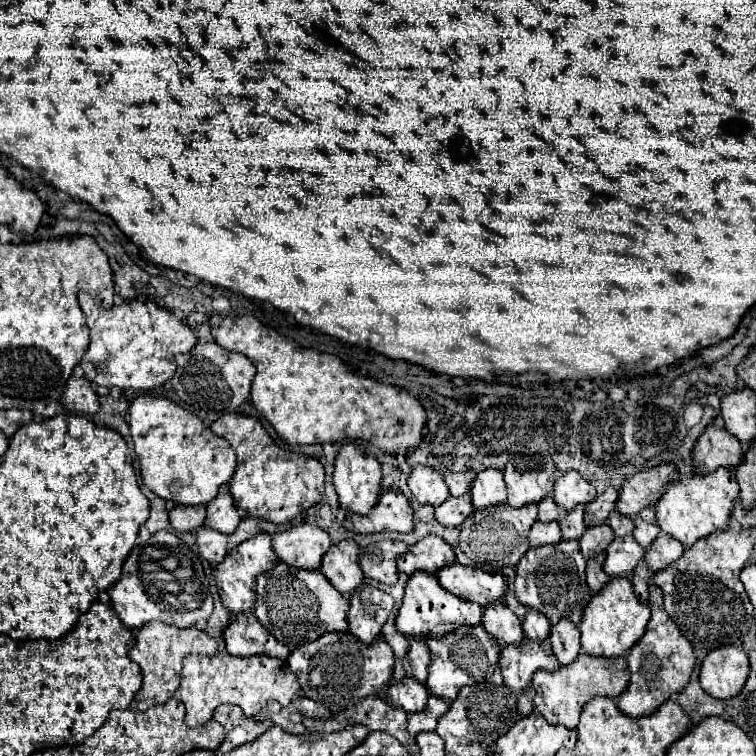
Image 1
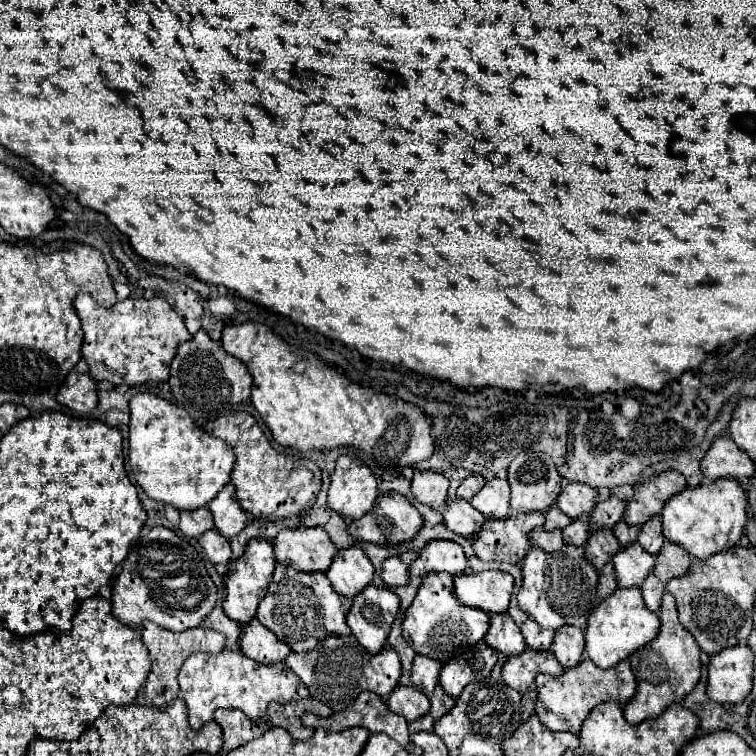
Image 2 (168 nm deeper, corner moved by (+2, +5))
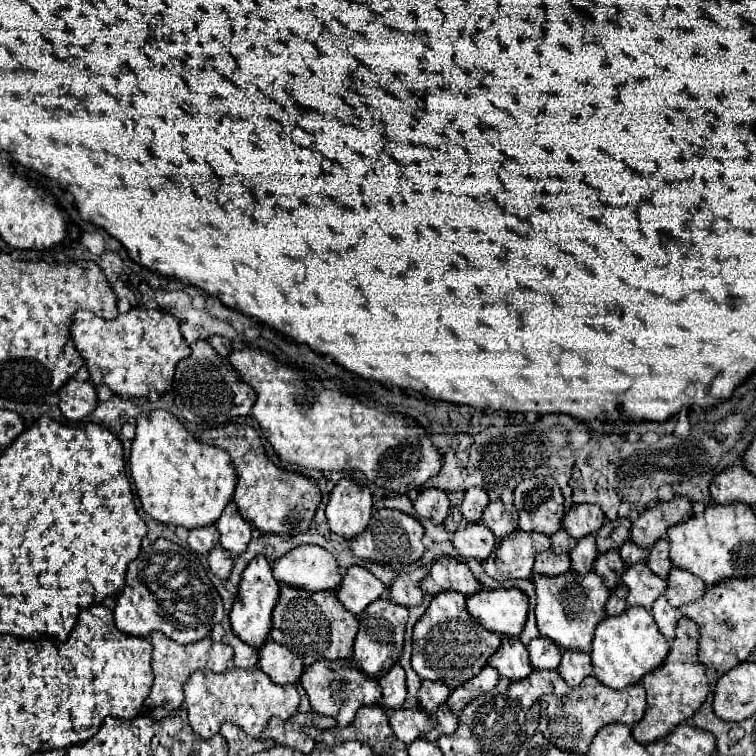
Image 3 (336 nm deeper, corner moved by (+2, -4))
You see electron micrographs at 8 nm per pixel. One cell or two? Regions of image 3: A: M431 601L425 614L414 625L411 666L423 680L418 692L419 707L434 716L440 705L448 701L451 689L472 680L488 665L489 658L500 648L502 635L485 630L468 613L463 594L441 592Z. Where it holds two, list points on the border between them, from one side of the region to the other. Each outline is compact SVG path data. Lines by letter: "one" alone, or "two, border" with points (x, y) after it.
A: two, border (423, 681), (442, 681), (451, 688)

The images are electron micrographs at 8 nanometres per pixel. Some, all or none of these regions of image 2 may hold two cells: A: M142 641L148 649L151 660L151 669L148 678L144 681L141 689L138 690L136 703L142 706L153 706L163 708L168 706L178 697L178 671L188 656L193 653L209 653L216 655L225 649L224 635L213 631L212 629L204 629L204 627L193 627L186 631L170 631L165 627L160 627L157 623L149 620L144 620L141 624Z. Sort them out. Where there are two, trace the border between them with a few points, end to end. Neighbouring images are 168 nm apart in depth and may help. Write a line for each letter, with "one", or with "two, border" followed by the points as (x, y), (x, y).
A: one

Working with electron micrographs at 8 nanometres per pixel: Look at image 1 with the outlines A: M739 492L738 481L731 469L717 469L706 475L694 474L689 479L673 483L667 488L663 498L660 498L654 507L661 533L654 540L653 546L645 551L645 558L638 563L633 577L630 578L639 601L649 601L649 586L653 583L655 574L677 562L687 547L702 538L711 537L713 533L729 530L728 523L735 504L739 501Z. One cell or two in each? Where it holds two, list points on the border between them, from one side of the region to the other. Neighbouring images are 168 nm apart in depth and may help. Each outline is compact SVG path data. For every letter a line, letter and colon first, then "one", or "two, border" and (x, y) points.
A: two, border (661, 533), (663, 532), (673, 537), (686, 547)

